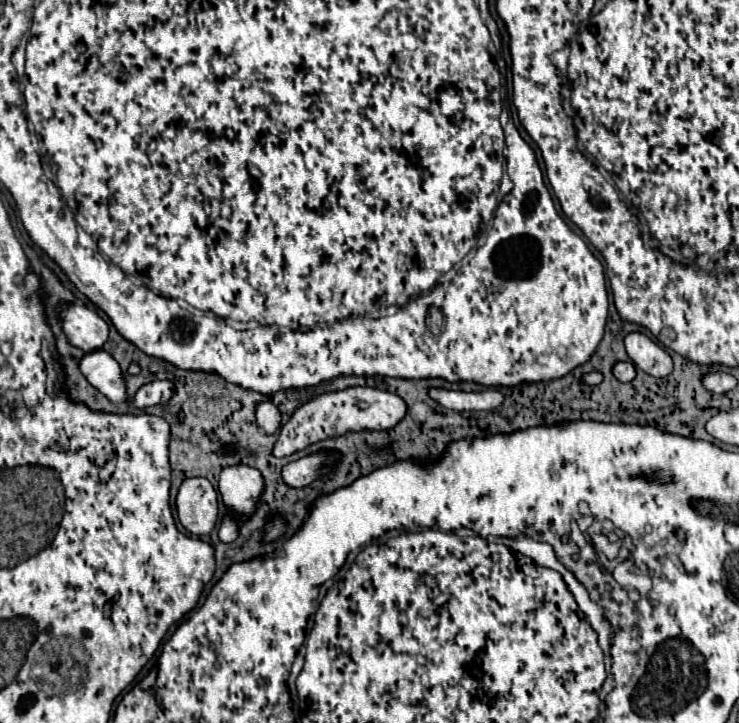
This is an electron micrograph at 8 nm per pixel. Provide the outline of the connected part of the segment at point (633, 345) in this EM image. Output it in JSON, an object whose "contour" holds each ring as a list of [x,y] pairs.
{"contour":[[[628,333],[626,351],[632,363],[652,377],[666,377],[672,371],[672,357],[644,333]]]}

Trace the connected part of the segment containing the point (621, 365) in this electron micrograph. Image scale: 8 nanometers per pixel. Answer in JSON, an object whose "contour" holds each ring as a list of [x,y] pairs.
{"contour":[[[618,361],[614,367],[612,367],[612,373],[618,381],[632,381],[636,371],[634,371],[634,365],[630,361]]]}

